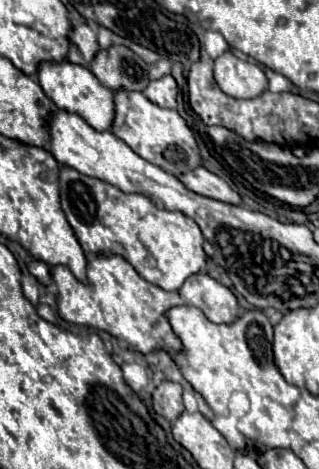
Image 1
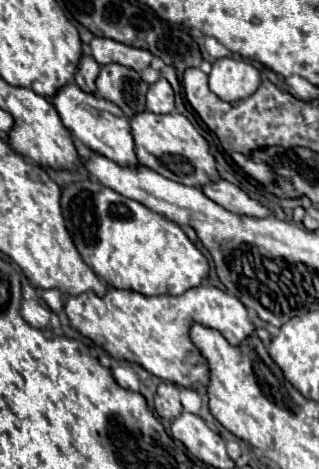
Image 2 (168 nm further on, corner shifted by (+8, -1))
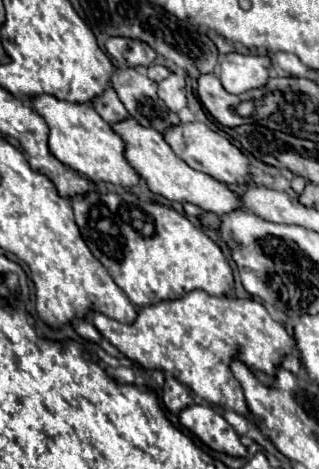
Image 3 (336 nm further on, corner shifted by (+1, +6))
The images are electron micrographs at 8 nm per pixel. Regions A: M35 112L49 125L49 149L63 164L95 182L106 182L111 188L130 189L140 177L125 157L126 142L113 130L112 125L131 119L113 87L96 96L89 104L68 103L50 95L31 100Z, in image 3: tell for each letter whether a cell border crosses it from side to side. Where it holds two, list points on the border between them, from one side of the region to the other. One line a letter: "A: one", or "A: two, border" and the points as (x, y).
A: two, border (91, 103), (91, 106), (111, 125)

